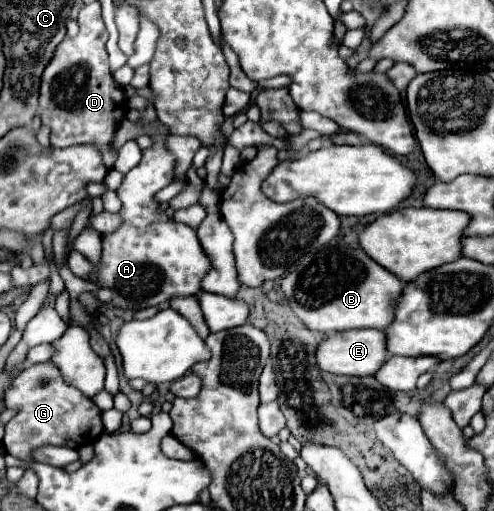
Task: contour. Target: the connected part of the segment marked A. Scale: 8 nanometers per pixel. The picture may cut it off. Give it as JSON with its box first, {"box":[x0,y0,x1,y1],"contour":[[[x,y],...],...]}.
{"box":[68,134,210,312],"contour":[[[152,134],[150,138],[152,146],[142,150],[142,160],[124,176],[122,186],[116,190],[122,202],[118,212],[122,224],[118,230],[102,236],[102,260],[98,268],[78,252],[72,252],[68,258],[68,266],[78,278],[112,290],[114,308],[134,312],[158,306],[172,296],[198,296],[202,278],[210,270],[210,258],[204,252],[196,230],[174,222],[156,202],[158,190],[174,180],[176,158],[166,148],[166,134]]]}

